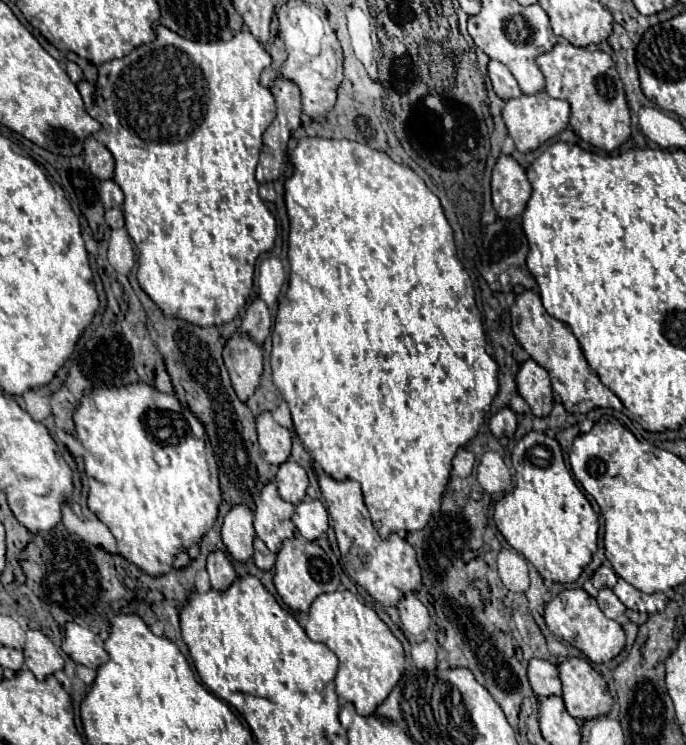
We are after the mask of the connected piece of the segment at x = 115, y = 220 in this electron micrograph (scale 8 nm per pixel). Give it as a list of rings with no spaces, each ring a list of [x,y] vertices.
[[[111,208],[111,210],[107,210],[105,212],[105,220],[107,220],[107,224],[111,226],[111,228],[123,228],[125,224],[123,224],[123,212],[121,212],[121,208]]]

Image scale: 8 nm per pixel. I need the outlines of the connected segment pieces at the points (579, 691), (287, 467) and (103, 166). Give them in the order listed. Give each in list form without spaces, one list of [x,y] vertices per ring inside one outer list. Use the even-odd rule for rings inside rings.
[[[569,658],[559,664],[563,682],[563,702],[567,712],[579,722],[609,714],[613,698],[607,682],[583,658]]]
[[[287,460],[279,466],[277,476],[275,476],[275,484],[279,488],[279,496],[285,502],[299,504],[307,496],[305,494],[305,490],[307,490],[307,472],[295,460]]]
[[[95,138],[85,140],[85,164],[89,166],[91,174],[97,176],[99,180],[113,178],[115,160],[111,152],[103,144],[99,144]]]

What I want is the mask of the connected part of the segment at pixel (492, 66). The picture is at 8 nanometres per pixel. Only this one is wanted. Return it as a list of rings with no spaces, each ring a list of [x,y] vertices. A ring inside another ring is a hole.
[[[491,60],[489,62],[489,78],[491,78],[491,84],[493,84],[495,94],[501,100],[511,100],[511,98],[521,96],[521,90],[517,86],[517,80],[507,70],[507,66],[503,66],[501,62],[497,62],[497,60]]]

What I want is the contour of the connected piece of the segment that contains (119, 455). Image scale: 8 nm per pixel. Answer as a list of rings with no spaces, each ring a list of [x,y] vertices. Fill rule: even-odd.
[[[135,382],[135,384],[127,384],[121,388],[93,388],[87,390],[77,406],[77,410],[73,412],[73,422],[75,422],[75,432],[79,442],[85,448],[85,474],[89,476],[89,510],[111,530],[111,534],[117,540],[117,552],[121,556],[125,556],[129,562],[137,564],[141,570],[145,570],[149,576],[163,576],[171,570],[173,564],[173,556],[181,550],[187,550],[191,544],[199,542],[203,538],[203,534],[213,526],[215,518],[217,518],[217,508],[221,502],[221,490],[219,490],[218,466],[216,459],[211,454],[211,448],[207,450],[207,442],[205,442],[205,428],[201,428],[201,422],[189,412],[189,408],[185,408],[177,396],[173,394],[163,394],[159,390],[155,390],[153,386],[145,384],[145,382]]]

